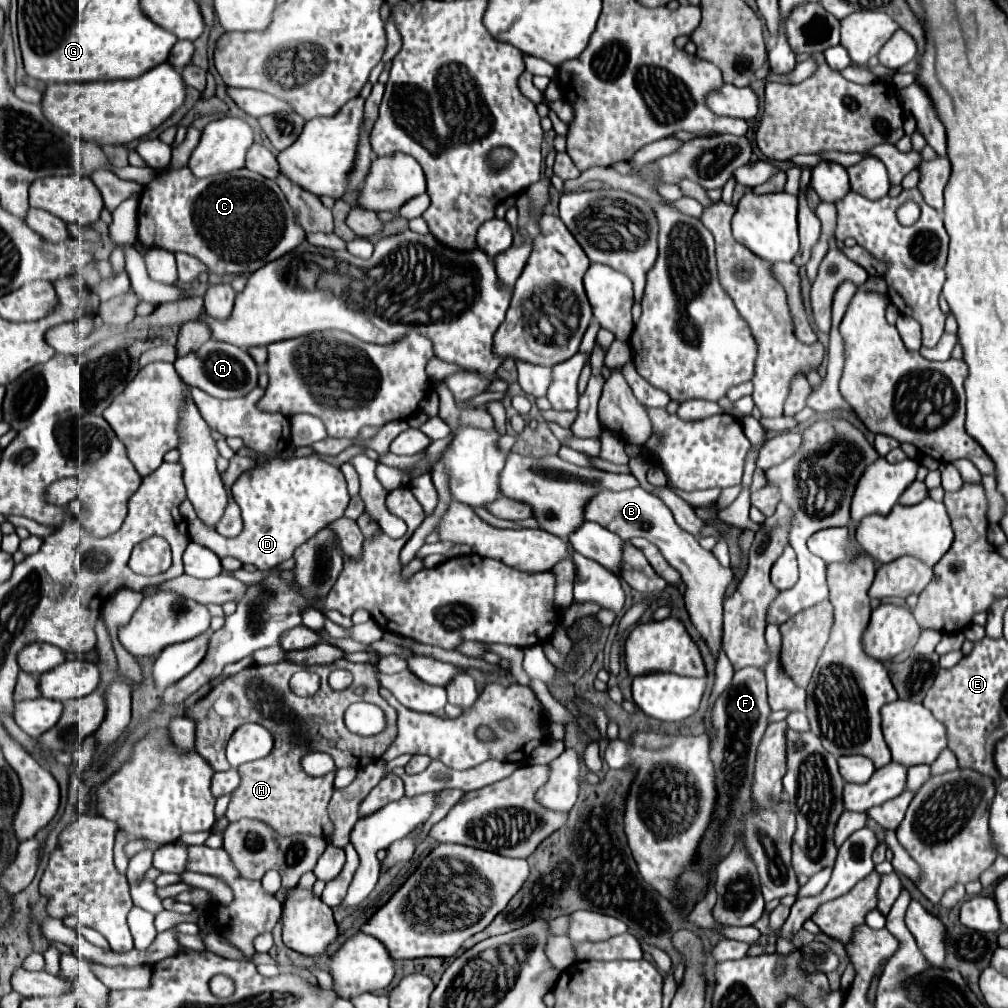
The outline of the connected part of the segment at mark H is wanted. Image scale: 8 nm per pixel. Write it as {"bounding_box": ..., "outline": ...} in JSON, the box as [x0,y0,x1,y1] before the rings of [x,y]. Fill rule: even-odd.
{"bounding_box":[186,659,396,837],"outline":[[[338,659],[328,665],[312,665],[310,671],[320,675],[320,689],[312,697],[298,697],[290,691],[290,677],[292,673],[300,671],[300,665],[282,661],[274,665],[252,665],[242,669],[240,673],[226,677],[218,683],[206,697],[198,699],[192,707],[186,709],[186,717],[196,723],[196,751],[212,765],[214,771],[230,769],[226,759],[226,743],[230,735],[244,725],[246,721],[260,723],[262,727],[270,729],[274,737],[274,749],[264,759],[256,759],[238,767],[240,785],[230,795],[226,817],[230,821],[238,821],[242,817],[260,819],[266,825],[274,827],[280,835],[292,833],[308,833],[328,837],[332,833],[332,823],[328,819],[326,805],[334,791],[334,771],[326,773],[324,777],[310,777],[302,767],[300,759],[306,751],[322,751],[332,755],[336,769],[340,767],[366,767],[382,757],[386,747],[394,741],[396,735],[396,711],[380,697],[378,679],[370,663],[350,663],[346,659]],[[334,669],[348,669],[354,675],[350,689],[334,691],[328,685],[328,675]],[[364,687],[362,695],[356,695],[354,689]],[[352,701],[370,701],[378,705],[386,715],[386,729],[372,737],[354,735],[344,725],[344,711]]]}

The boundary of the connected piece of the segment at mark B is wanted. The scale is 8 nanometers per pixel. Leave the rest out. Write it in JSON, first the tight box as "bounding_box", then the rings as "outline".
{"bounding_box":[584,487,734,659],"outline":[[[634,487],[628,491],[602,491],[584,509],[586,521],[600,523],[608,531],[616,533],[620,539],[630,541],[632,537],[644,537],[650,543],[654,543],[664,559],[680,573],[682,583],[686,585],[684,603],[686,611],[690,615],[692,625],[698,629],[706,645],[710,647],[714,659],[718,659],[720,647],[722,647],[723,635],[723,600],[726,587],[734,579],[734,571],[730,567],[722,567],[718,559],[706,549],[700,547],[694,535],[680,529],[678,523],[672,517],[672,511],[654,495],[644,491],[642,487]]]}

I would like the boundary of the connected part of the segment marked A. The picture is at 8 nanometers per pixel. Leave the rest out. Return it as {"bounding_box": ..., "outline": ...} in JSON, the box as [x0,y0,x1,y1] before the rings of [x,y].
{"bounding_box":[174,339,258,399],"outline":[[[212,339],[206,341],[198,351],[184,355],[182,359],[176,359],[174,367],[186,385],[198,387],[208,395],[220,397],[220,399],[242,397],[258,385],[258,367],[254,359],[248,355],[248,351],[228,343],[218,343]]]}

